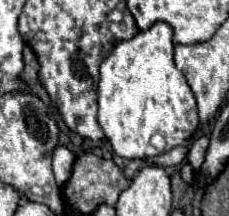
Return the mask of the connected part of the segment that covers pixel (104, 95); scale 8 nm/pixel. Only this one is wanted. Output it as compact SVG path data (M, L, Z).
M154 23L148 31L140 31L130 41L120 41L114 51L100 65L100 83L98 83L98 123L110 141L114 153L124 159L148 159L156 157L162 151L150 145L152 135L160 133L166 139L166 149L184 145L186 139L194 137L200 117L196 107L196 97L186 83L184 73L174 65L172 59L174 43L172 43L172 27L168 23Z

